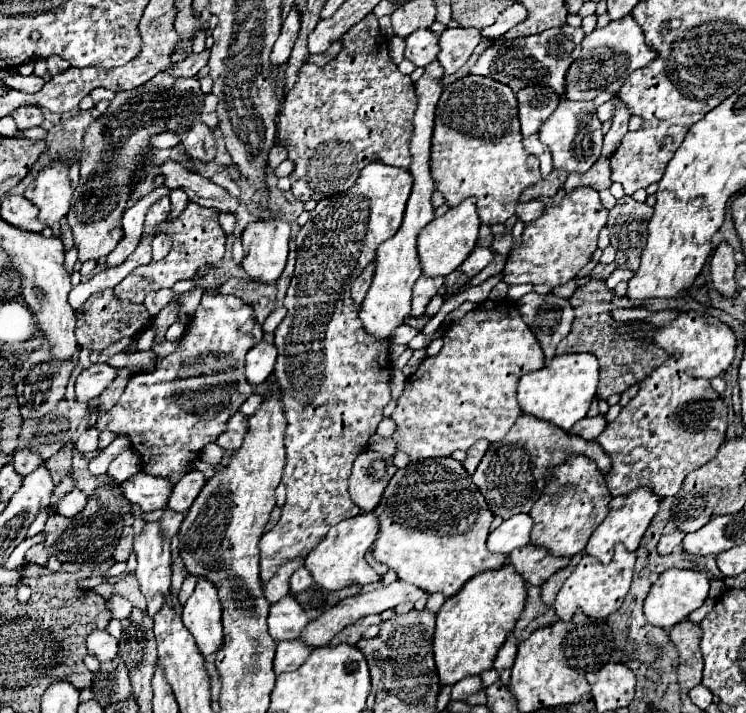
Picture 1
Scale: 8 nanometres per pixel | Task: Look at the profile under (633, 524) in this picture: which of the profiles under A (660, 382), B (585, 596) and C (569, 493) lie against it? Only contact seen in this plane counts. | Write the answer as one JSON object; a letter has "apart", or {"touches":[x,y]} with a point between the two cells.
{"A":{"touches":[636,488]},"B":{"touches":[613,553]},"C":{"touches":[599,523]}}

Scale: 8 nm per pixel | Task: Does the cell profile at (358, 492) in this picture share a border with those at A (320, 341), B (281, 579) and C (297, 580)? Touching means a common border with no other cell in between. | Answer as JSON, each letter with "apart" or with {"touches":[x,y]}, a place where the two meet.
{"A":{"touches":[349,477]},"B":"apart","C":"apart"}

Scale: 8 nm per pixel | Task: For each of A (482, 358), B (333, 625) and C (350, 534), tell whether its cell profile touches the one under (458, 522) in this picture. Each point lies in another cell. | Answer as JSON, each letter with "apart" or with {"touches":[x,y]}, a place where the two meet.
{"A":{"touches":[431,457]},"B":{"touches":[414,585]},"C":{"touches":[377,529]}}

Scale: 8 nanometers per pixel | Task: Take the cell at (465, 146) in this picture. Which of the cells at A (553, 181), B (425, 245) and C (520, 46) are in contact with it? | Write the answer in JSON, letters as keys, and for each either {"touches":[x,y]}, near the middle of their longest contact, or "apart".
{"A":{"touches":[527,189]},"B":{"touches":[476,206]},"C":{"touches":[495,80]}}

